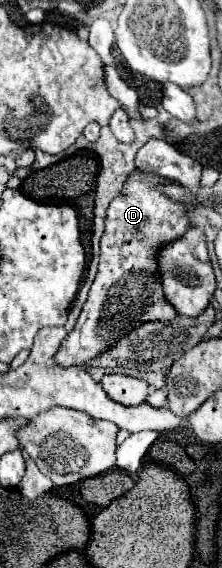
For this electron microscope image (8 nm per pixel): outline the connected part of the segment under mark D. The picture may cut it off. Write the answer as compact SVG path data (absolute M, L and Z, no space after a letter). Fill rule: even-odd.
M134 170L126 180L124 192L110 204L106 230L100 238L98 274L74 330L66 336L56 354L60 366L84 366L120 336L128 334L136 324L148 320L172 320L176 316L176 310L164 300L160 288L156 254L158 246L180 238L192 224L186 218L186 208L182 204L168 200L156 190L156 186L164 182L168 180L162 176Z

